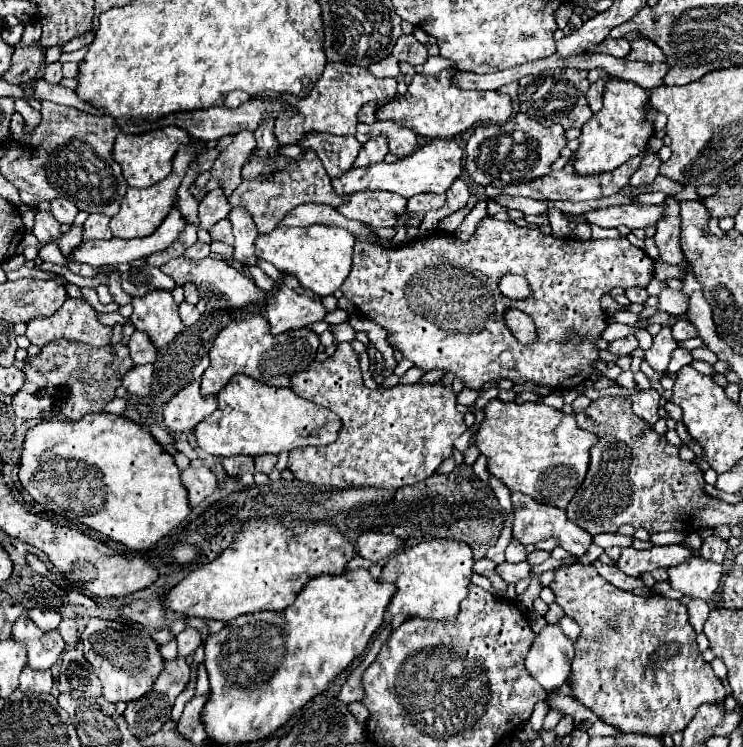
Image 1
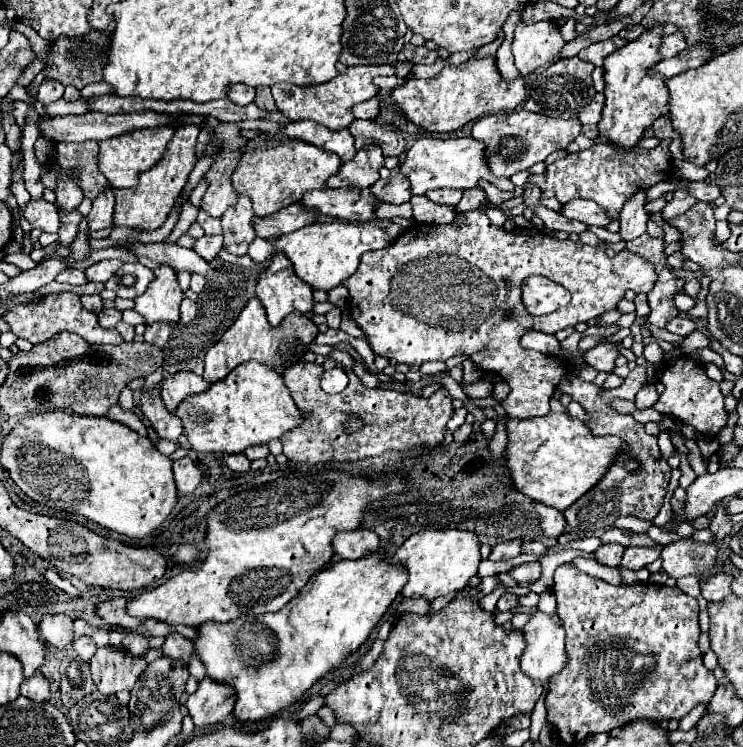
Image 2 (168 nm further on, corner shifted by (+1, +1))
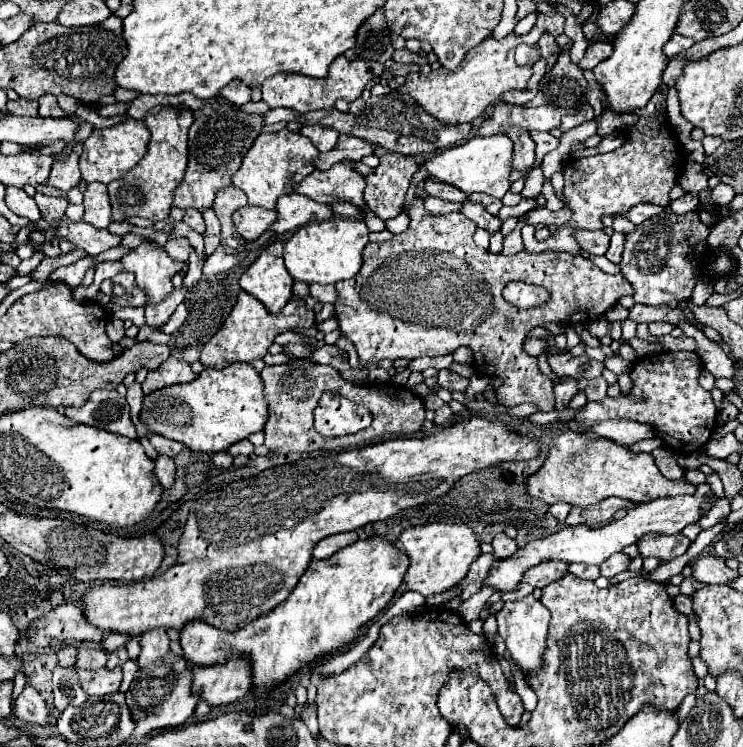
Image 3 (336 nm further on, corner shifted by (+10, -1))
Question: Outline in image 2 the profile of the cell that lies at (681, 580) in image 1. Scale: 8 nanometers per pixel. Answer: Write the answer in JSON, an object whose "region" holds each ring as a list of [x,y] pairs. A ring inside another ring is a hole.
{"region":[[[676,540],[662,548],[662,568],[672,578],[682,578],[690,574],[710,576],[716,562],[716,544],[696,542],[696,540]]]}

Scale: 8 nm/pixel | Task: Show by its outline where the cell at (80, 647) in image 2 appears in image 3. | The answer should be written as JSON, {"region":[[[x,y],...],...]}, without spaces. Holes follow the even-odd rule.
{"region":[[[79,648],[77,650],[77,668],[85,668],[85,670],[97,670],[103,668],[107,662],[107,656],[101,648]]]}

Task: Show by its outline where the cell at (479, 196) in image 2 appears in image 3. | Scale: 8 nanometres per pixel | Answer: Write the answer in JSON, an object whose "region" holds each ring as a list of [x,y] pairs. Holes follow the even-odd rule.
{"region":[[[467,198],[465,202],[461,202],[461,214],[465,214],[465,216],[467,216],[469,220],[473,220],[479,228],[485,228],[485,230],[489,230],[489,232],[495,232],[495,230],[501,228],[501,218],[489,214],[489,212],[481,206],[481,202],[473,202],[473,200]]]}

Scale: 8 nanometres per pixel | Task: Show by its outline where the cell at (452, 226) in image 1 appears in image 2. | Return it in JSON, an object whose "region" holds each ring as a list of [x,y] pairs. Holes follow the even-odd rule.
{"region":[[[482,184],[482,188],[484,188],[484,192],[486,192],[492,206],[500,206],[502,202],[506,202],[506,200],[510,200],[514,196],[514,192],[502,192],[492,184]]]}

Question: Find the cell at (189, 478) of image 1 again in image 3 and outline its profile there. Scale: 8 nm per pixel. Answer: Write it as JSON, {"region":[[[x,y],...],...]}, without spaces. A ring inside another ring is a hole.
{"region":[[[159,456],[155,460],[155,474],[161,482],[161,486],[167,490],[175,484],[175,462],[169,456]]]}

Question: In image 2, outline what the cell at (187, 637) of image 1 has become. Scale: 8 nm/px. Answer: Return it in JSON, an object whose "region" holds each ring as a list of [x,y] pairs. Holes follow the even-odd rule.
{"region":[[[170,632],[162,646],[162,654],[172,660],[188,660],[194,654],[194,642],[186,640],[178,632]]]}

